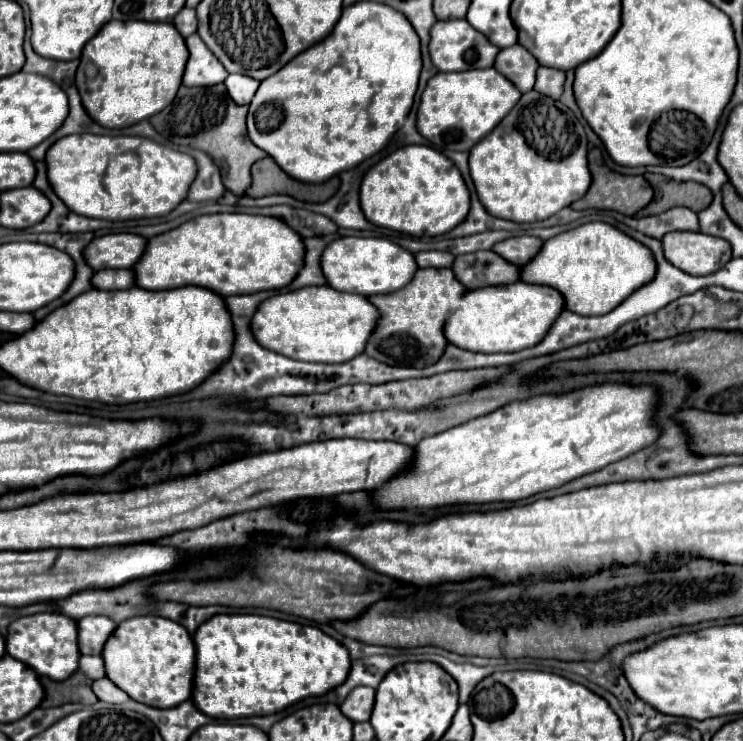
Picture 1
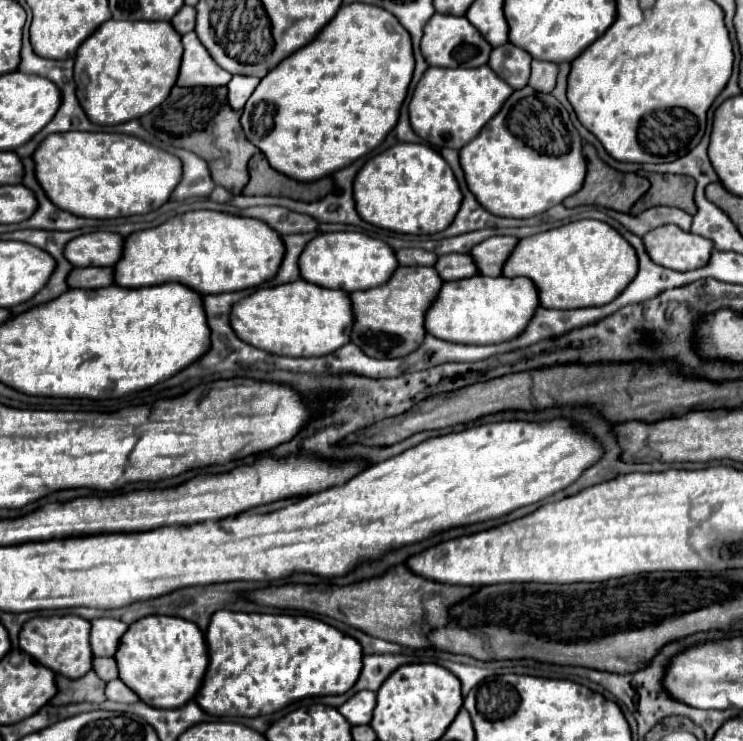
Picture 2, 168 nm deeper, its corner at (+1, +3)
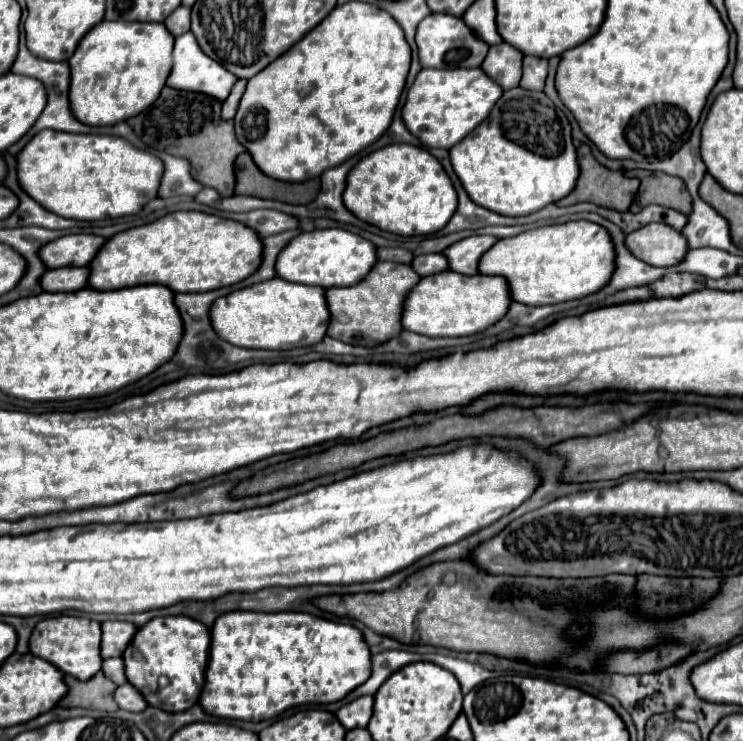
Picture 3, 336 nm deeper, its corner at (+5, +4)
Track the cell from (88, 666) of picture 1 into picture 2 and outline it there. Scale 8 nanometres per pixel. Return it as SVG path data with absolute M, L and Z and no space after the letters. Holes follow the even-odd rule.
M96 657L94 659L94 671L102 681L114 681L118 679L118 667L112 657Z

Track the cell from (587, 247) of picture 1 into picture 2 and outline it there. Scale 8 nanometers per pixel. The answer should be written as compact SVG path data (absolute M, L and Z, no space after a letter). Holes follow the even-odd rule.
M594 219L574 221L520 239L518 247L514 247L514 253L510 253L510 261L506 261L506 265L502 267L502 275L505 277L514 278L524 275L532 279L532 283L538 289L540 305L546 309L580 309L590 305L606 305L624 291L624 287L630 283L630 279L636 277L636 273L638 273L638 257L632 245L624 241L624 237L614 227Z

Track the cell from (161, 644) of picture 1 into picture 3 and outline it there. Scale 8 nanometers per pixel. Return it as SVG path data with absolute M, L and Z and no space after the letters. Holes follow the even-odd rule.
M188 616L152 618L134 634L132 642L122 654L126 666L126 680L138 692L142 692L142 696L150 706L166 708L166 712L182 712L198 702L200 690L204 686L208 650L210 650L210 632L202 622ZM160 676L168 676L170 684L166 688L158 686Z

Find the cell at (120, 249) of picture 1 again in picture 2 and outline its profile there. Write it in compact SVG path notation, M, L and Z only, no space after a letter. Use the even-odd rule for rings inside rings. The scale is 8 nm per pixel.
M86 233L66 245L64 257L72 263L72 267L112 267L122 257L122 245L124 237L118 233Z

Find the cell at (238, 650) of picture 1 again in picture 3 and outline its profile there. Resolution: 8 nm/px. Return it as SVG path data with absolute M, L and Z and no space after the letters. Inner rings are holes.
M226 612L214 622L210 634L210 662L198 704L216 718L260 722L294 706L338 702L370 676L370 650L362 632L350 624L330 622L306 612Z

